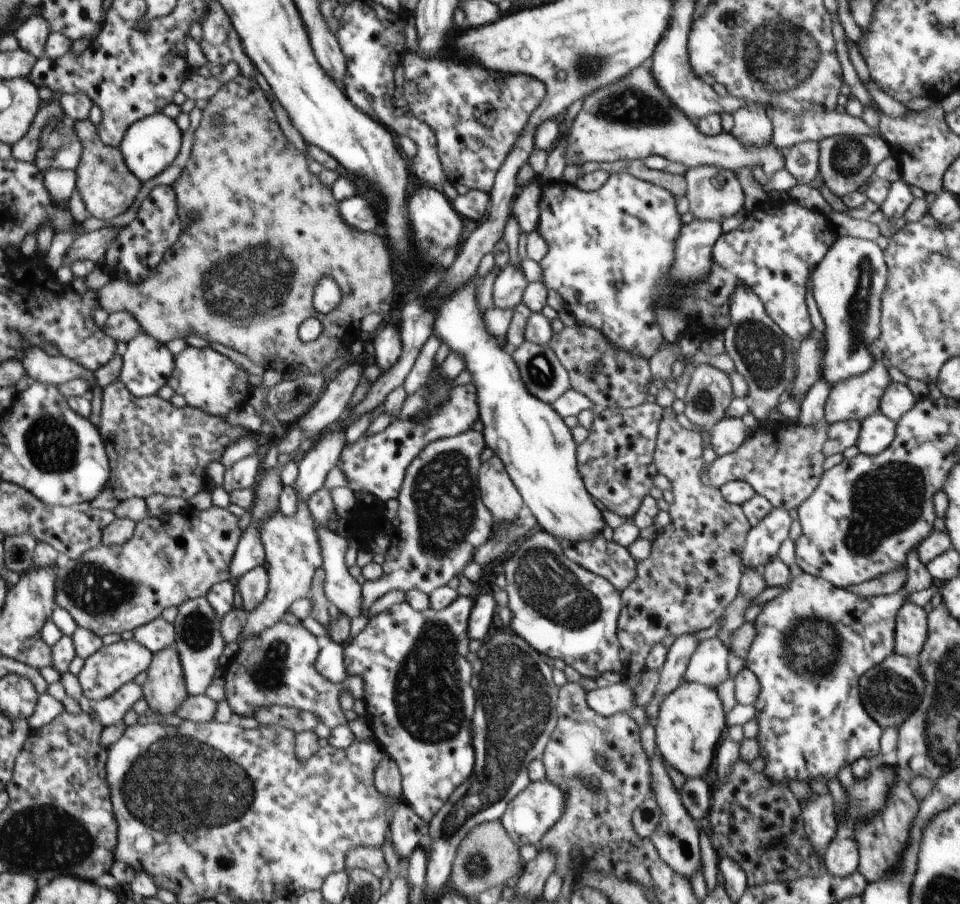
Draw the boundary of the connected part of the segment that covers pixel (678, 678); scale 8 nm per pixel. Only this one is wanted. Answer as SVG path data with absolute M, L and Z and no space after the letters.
M682 635L676 637L667 650L667 659L660 670L660 680L654 698L646 706L651 723L657 718L661 700L666 694L676 690L684 680L684 673L689 665L691 654L694 654L700 643L695 635Z

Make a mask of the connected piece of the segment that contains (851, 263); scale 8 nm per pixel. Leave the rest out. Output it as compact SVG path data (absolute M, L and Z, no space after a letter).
M837 236L812 274L813 294L824 320L826 341L821 376L831 386L863 375L875 363L868 349L881 338L881 298L886 290L887 264L876 241Z

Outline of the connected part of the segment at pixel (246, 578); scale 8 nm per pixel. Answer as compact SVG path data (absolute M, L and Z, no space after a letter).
M257 566L245 572L240 578L235 580L240 589L242 604L249 614L260 604L267 593L269 576L265 567Z

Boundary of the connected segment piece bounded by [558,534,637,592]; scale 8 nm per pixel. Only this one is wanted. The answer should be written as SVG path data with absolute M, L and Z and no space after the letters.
M602 534L591 541L570 543L566 539L558 539L564 553L572 562L582 568L600 575L622 592L636 576L637 562L626 547L618 543L608 542Z

